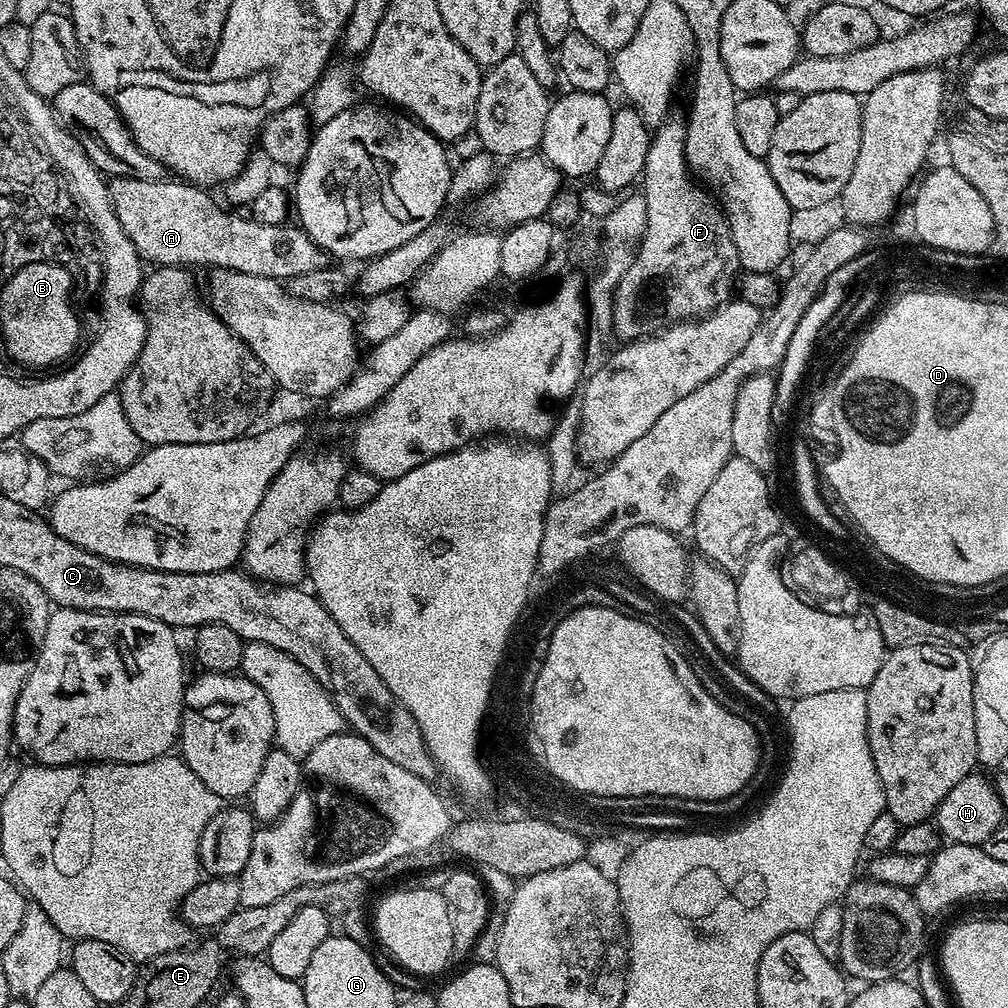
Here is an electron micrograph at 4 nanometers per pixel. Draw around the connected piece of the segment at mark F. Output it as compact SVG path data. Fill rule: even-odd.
M665 119L652 132L650 150L646 154L646 166L642 177L642 195L646 202L646 230L640 240L633 265L618 282L613 294L613 328L615 339L620 342L642 340L654 336L665 328L701 316L727 304L733 299L734 289L741 275L740 255L734 246L730 226L715 199L688 171L684 157L686 123L683 119Z

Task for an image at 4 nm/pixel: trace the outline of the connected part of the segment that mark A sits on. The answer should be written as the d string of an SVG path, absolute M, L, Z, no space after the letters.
M113 177L109 192L115 213L129 235L141 259L156 266L228 268L242 274L254 274L287 282L309 270L329 267L330 257L305 234L303 228L291 223L263 224L247 215L234 216L220 205L203 187L185 181L150 180Z

